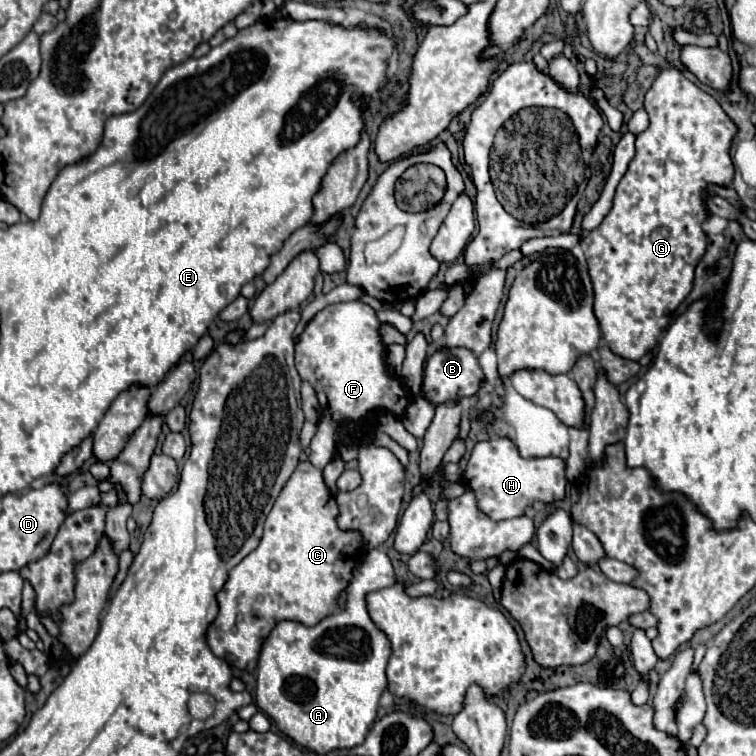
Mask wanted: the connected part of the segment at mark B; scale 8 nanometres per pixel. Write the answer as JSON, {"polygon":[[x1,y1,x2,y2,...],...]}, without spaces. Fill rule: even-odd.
{"polygon":[[443,346,427,358,425,376,423,376,423,390,425,390,425,396,433,404,455,402,459,398,469,398,469,396,477,394,481,380,485,380,485,376,483,376,483,370,481,370,481,366,479,366,479,362,471,350,467,350,467,348,445,348]]}

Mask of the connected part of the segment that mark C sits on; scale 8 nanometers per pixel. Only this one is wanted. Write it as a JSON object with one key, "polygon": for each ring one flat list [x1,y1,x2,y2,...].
{"polygon":[[301,462,301,464,295,468,295,472,291,474,291,478,287,480,287,484,283,486,283,490,281,490,279,498,275,500,271,512,267,514,265,530,263,530,263,538,261,538,259,546,257,546,251,554,247,554,247,556,245,556,245,558,243,558,243,560,241,560,241,562,239,562,239,564,229,572,227,582,225,582,223,588,217,592,219,612,217,612,217,618,213,620,213,624,207,628,207,644,209,644,209,648,211,648,211,652,213,652,215,656,227,660,227,662,233,664,235,668,241,668,241,670,253,672,255,666,257,666,257,660,259,660,261,644,263,644,263,640,267,638,267,634,273,630,273,626,275,626,277,622,291,618,291,620,303,622,303,624,307,624,307,626,315,626,319,620,323,620,325,616,333,614,333,612,337,610,337,598,339,598,339,594,345,590,347,582,351,580,351,574,353,574,355,566,357,566,357,564,365,558,365,554,367,554,367,550,363,550,363,542,361,542,359,534,355,534,355,532,343,532,343,530,339,530,339,528,335,526,335,518,337,518,337,514,339,514,339,508,335,506,335,498,329,494,327,486,325,486,325,482,323,482,323,474,321,474,321,470,315,470,309,462]]}

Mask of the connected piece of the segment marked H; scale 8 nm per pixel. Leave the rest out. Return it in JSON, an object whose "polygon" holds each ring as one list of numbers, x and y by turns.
{"polygon":[[505,436,477,442,465,464,461,480,475,494,477,508,491,520,509,520,515,516,523,516,525,510,535,502,553,504,557,500,563,500,567,488,563,458,523,458,517,446]]}

